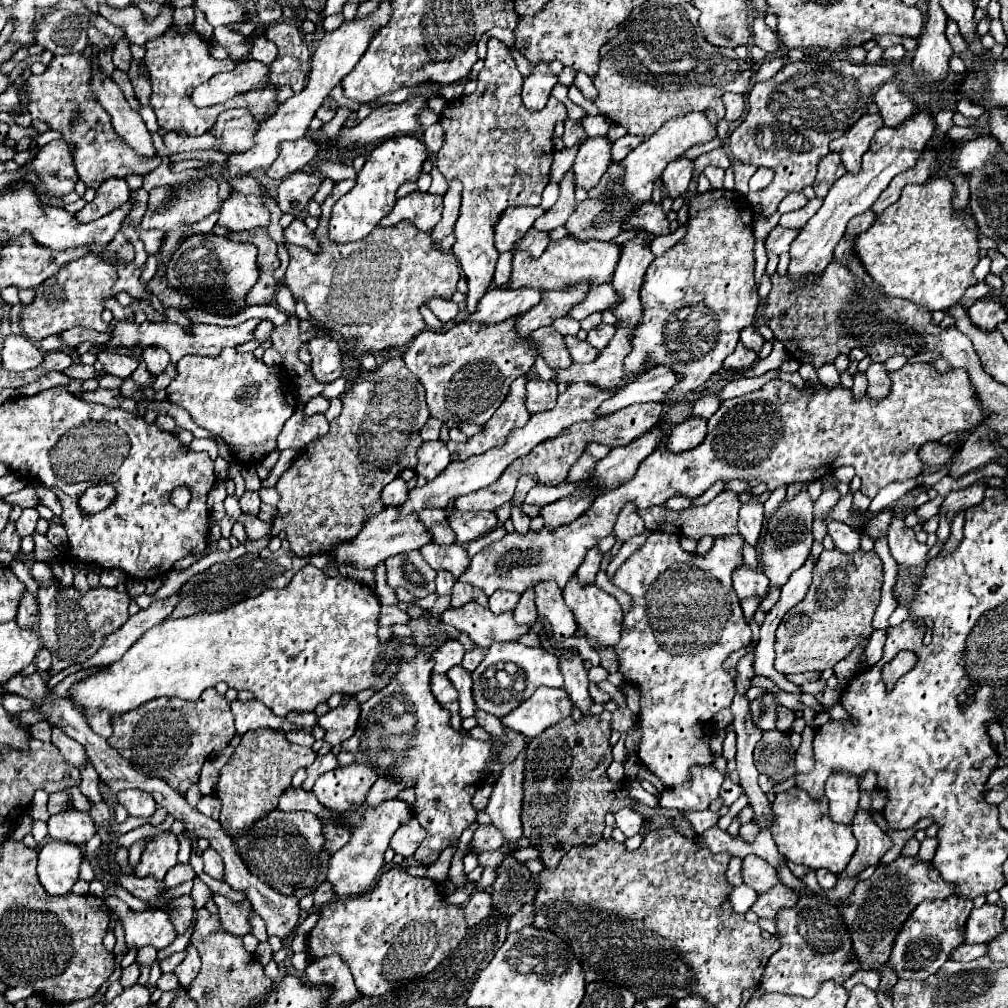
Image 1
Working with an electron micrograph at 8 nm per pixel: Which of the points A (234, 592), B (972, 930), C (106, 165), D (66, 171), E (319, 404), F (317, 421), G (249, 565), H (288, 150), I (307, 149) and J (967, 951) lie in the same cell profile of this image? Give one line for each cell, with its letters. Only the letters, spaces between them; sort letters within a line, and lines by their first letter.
A G
B
C
D
E
F
H I
J

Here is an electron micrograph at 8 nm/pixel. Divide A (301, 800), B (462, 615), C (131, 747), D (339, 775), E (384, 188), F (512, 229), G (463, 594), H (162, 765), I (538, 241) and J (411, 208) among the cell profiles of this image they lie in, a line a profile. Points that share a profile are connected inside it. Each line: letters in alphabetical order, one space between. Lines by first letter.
A
B
C H
D
E
F
G
I
J

